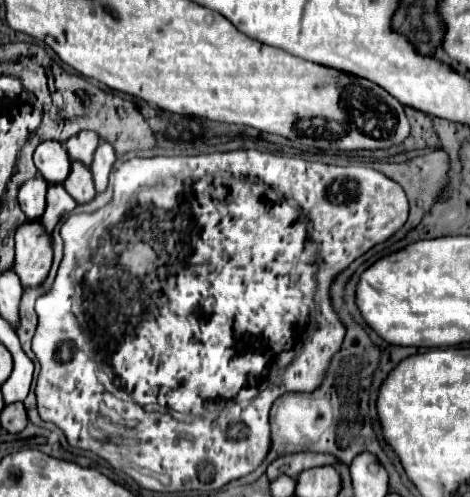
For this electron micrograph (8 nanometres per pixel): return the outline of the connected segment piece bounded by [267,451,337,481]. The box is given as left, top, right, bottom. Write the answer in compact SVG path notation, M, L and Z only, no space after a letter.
M305 451L305 453L289 453L283 455L279 459L275 459L269 467L267 467L267 477L271 481L275 481L279 475L291 475L291 477L299 477L305 469L311 467L321 467L321 465L335 465L337 457L331 453L313 453L313 451Z

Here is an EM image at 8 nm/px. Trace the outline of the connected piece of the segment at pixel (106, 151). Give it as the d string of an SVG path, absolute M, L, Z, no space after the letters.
M99 143L95 157L93 157L93 163L91 163L91 171L95 177L95 189L97 191L105 191L107 177L109 177L115 161L117 161L117 155L115 155L113 145L111 143Z

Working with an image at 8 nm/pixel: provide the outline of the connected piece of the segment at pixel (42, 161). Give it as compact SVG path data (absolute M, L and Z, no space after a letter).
M43 141L35 149L35 165L49 183L63 183L69 175L71 159L59 141Z

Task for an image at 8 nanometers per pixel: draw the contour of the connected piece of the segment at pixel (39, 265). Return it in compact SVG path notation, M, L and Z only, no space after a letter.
M27 221L15 233L15 273L23 287L45 281L53 263L53 241L41 221Z

